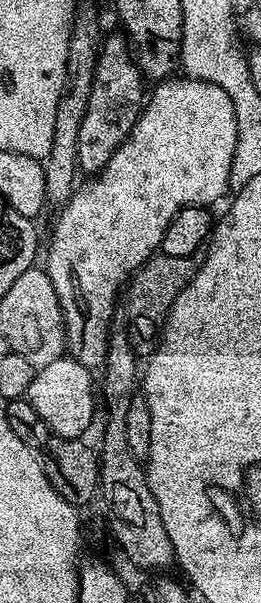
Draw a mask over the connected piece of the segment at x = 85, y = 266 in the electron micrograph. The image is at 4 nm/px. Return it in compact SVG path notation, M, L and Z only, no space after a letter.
M169 77L155 84L156 92L147 96L146 102L140 112L138 121L134 129L126 137L126 141L110 157L110 161L95 175L91 176L88 183L81 182L68 198L67 203L59 208L60 216L56 219L56 228L52 231L52 240L48 243L48 263L46 270L50 281L54 285L54 293L58 293L58 301L62 305L64 314L64 338L67 350L71 358L76 359L89 369L103 368L106 349L108 348L108 336L110 328L113 326L112 314L116 311L116 294L121 294L122 288L129 282L130 276L139 269L147 259L151 259L153 254L160 251L160 242L170 225L170 221L184 207L202 207L212 205L215 199L220 199L224 194L229 194L230 188L228 178L230 177L230 165L234 157L234 145L238 137L238 125L234 117L234 105L232 99L223 89L218 89L218 85L207 83L201 79L189 79L187 77Z

